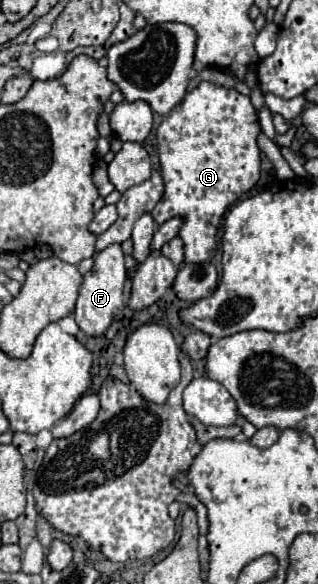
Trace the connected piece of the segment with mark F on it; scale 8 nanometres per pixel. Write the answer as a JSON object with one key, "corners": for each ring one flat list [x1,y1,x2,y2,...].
{"corners":[[111,244,105,250,99,250,95,256,93,268,85,274,83,284,79,288,79,298,75,304,75,320,79,328,89,334,89,336,101,336,113,318,121,312,123,308,123,282,125,282,125,264,123,264,123,252,119,244]]}

